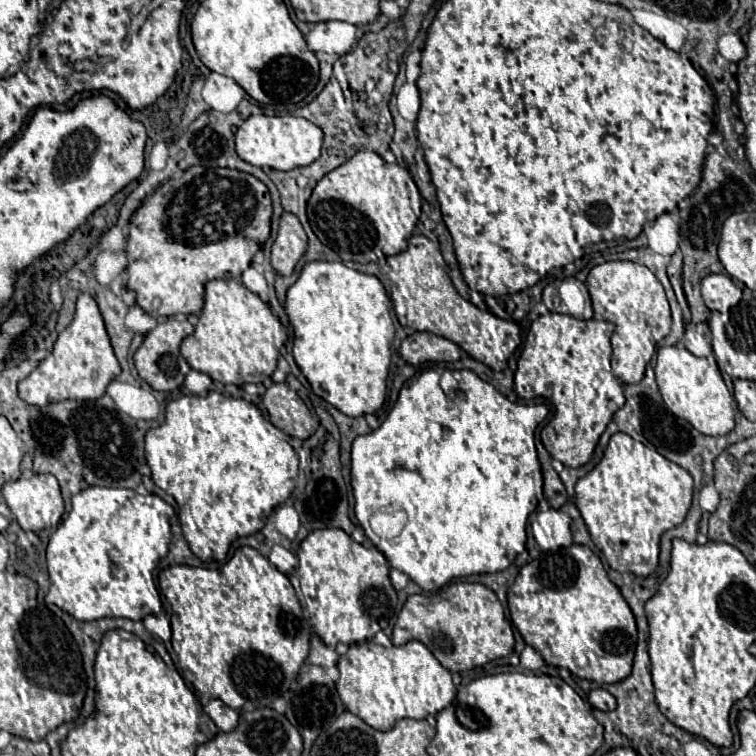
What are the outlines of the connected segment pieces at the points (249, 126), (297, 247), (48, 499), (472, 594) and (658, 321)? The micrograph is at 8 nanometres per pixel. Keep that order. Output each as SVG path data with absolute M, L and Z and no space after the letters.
M252 115L236 131L238 157L256 167L270 167L278 171L304 167L320 157L320 147L322 147L322 129L310 123L308 119L294 115L284 115L284 117Z
M282 213L280 217L280 229L276 235L276 241L272 243L272 253L270 261L272 267L280 275L292 275L296 263L304 255L308 247L308 237L298 221L296 215L292 213Z
M28 475L18 481L10 481L2 487L6 505L16 515L16 521L24 531L42 531L56 525L64 513L64 501L60 495L60 485L54 475Z
M450 583L448 587L444 587L442 591L434 595L410 595L394 625L392 643L404 645L406 641L412 641L412 639L422 641L434 653L434 657L440 661L442 667L446 667L448 671L458 671L458 673L484 665L492 659L506 657L514 649L514 635L512 635L510 623L506 621L504 609L496 593L482 583Z
M608 261L596 265L586 279L588 293L594 305L594 317L614 323L612 333L612 373L622 383L638 383L652 359L656 345L670 333L672 317L668 299L656 275L640 263Z

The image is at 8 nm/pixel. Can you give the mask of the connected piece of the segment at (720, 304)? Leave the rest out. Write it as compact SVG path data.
M712 273L702 279L702 297L710 311L730 311L742 299L742 289L728 275Z

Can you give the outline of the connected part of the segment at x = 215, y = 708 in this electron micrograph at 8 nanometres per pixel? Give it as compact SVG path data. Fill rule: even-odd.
M210 699L208 705L204 707L204 711L208 713L208 717L216 723L216 727L220 731L232 731L238 723L238 711L230 709L220 699Z

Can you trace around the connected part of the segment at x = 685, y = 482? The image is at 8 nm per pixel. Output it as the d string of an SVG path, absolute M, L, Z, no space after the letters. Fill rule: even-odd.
M614 433L604 451L602 461L576 483L576 507L592 535L594 545L602 551L608 565L620 573L648 577L658 567L660 535L680 525L692 503L694 481L686 469L662 457L656 449L648 449L626 433Z

